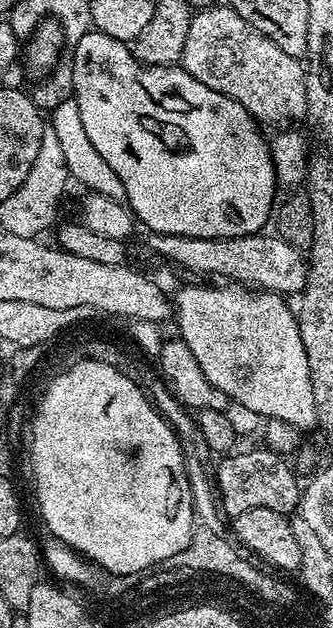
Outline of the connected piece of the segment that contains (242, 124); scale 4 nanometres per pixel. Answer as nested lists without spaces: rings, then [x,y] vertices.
[[[91,29],[80,40],[73,43],[74,55],[68,58],[72,68],[72,97],[80,108],[80,120],[84,123],[84,132],[88,132],[88,140],[92,140],[92,148],[104,156],[108,168],[120,176],[120,184],[124,184],[126,193],[125,204],[130,207],[130,213],[139,223],[147,226],[147,231],[156,234],[171,234],[172,236],[192,236],[193,238],[235,238],[257,234],[263,229],[265,222],[272,218],[272,207],[275,205],[274,190],[278,186],[278,178],[274,175],[274,157],[270,154],[268,138],[258,131],[259,123],[254,115],[243,108],[239,102],[232,100],[227,94],[208,88],[208,84],[200,84],[181,65],[173,66],[143,66],[134,58],[134,51],[129,45],[112,36]]]

